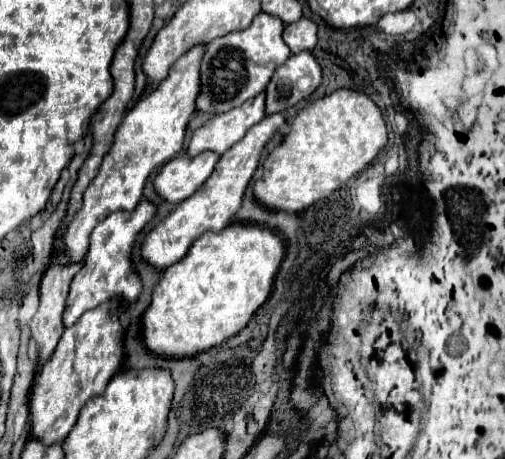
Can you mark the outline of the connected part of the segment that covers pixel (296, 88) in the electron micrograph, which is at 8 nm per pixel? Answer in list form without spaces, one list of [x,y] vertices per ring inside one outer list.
[[[310,52],[292,54],[284,64],[276,68],[272,80],[266,86],[266,116],[294,108],[300,100],[306,100],[320,86],[320,82],[322,82],[322,70],[314,60],[314,56]]]

